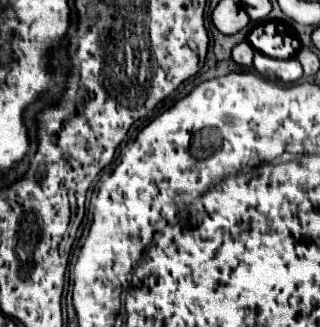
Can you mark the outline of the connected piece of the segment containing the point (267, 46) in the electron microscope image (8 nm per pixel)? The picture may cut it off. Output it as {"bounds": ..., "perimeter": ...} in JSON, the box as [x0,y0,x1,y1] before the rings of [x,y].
{"bounds":[247,21,301,59],"perimeter":[[[270,21],[269,23],[258,25],[248,35],[247,41],[255,50],[267,56],[288,59],[295,55],[301,46],[295,33],[291,30],[288,26],[278,21]]]}

